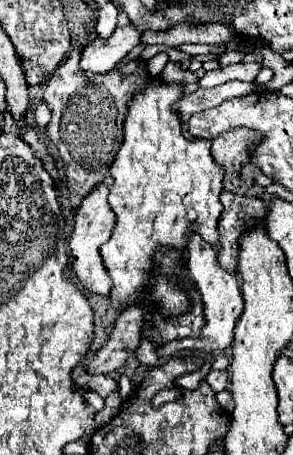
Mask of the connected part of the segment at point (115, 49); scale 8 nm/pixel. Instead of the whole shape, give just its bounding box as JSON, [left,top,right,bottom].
[80,25,140,73]

